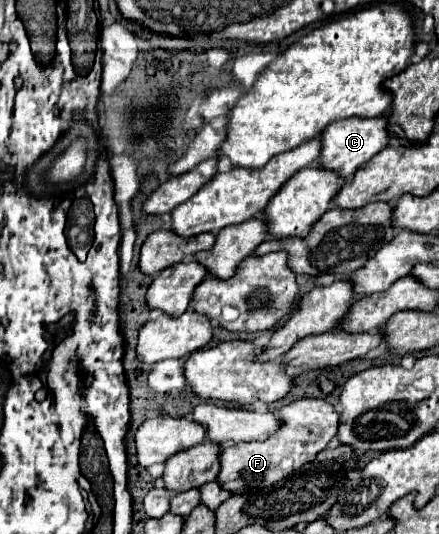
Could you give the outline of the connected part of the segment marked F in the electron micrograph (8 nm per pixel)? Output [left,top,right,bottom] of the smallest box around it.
[218,399,338,495]

